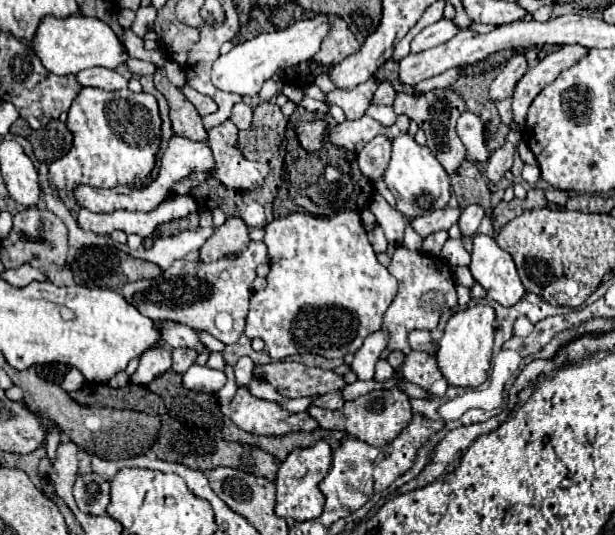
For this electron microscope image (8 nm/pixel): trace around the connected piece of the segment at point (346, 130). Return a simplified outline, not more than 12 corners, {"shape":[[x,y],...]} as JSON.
{"shape":[[364,115],[328,131],[334,145],[360,151],[376,135],[406,133],[410,119],[400,115],[392,127]]}

